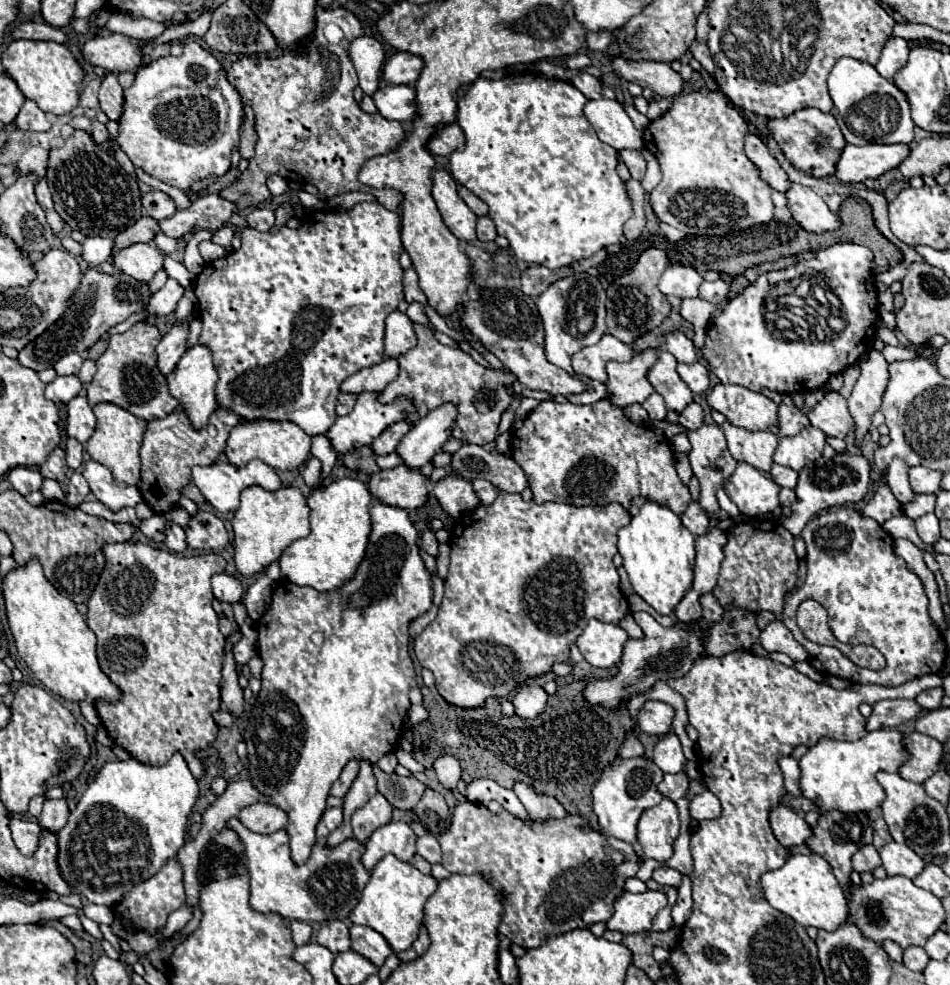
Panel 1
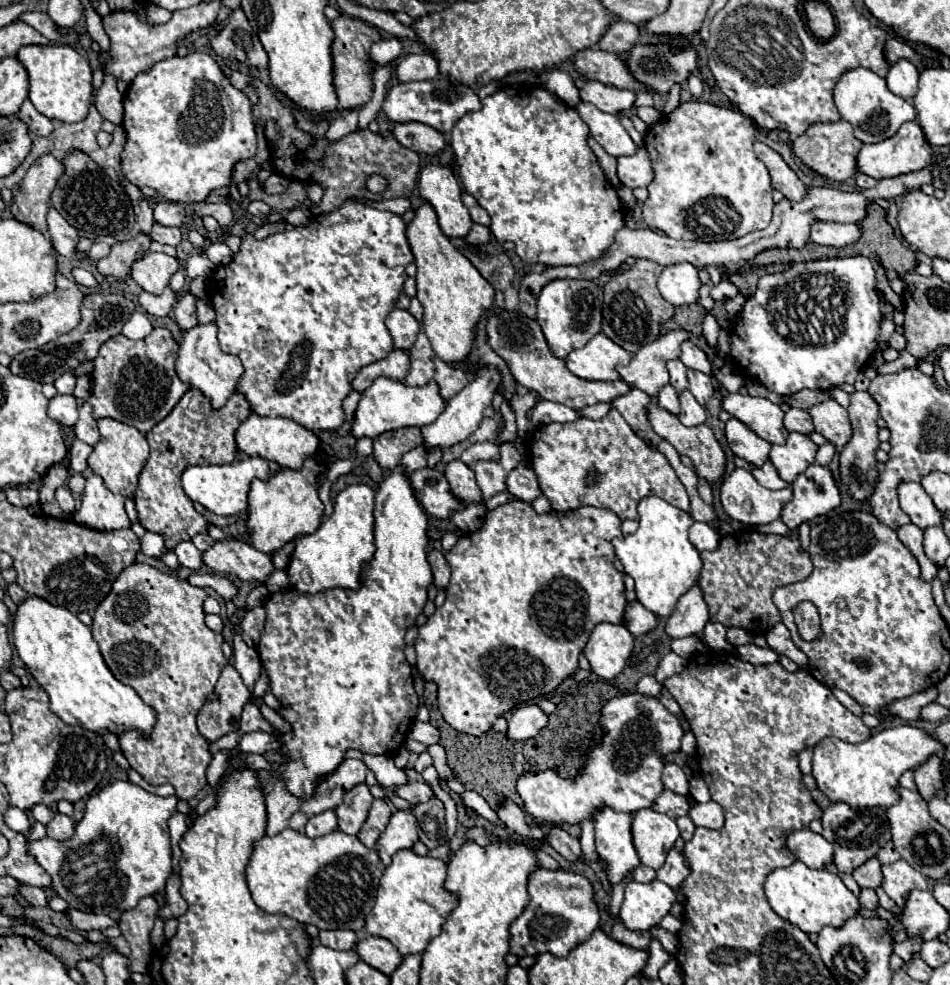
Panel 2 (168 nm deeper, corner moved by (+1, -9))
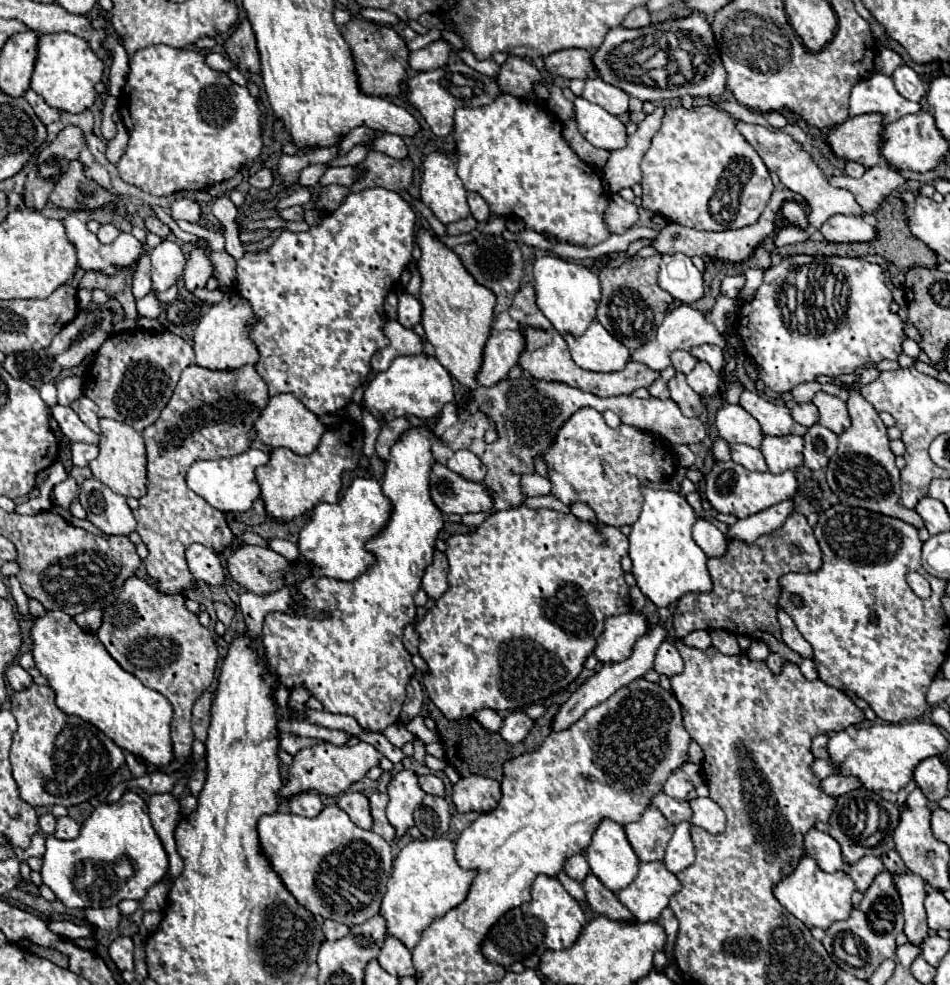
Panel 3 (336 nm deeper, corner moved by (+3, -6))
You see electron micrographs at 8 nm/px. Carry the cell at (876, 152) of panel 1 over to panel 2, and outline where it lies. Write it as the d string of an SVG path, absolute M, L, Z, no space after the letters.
M916 121L904 123L900 131L892 139L884 139L884 143L874 143L874 145L862 145L862 149L856 155L856 167L858 173L870 175L874 179L884 179L884 177L896 177L904 175L910 171L920 171L926 167L932 159L932 149L924 139L924 133L920 131L920 125Z

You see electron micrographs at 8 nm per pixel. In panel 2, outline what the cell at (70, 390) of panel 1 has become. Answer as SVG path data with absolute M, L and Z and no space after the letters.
M56 395L56 397L52 397L50 403L48 403L48 415L54 421L72 427L76 423L76 415L78 415L76 397L74 395Z

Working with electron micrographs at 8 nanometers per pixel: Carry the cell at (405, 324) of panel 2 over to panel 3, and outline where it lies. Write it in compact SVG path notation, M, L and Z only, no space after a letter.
M404 292L398 298L398 322L404 324L406 328L412 328L422 320L422 304L416 296Z

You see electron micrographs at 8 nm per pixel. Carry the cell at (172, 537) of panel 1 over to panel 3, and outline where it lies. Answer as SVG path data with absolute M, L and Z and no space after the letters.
M192 544L186 550L186 560L188 560L188 568L196 580L206 582L208 586L224 584L226 576L224 576L222 558L216 552L212 552L210 548L206 548L202 544Z

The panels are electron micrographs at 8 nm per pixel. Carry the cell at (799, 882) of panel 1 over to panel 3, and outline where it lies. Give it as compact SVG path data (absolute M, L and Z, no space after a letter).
M804 856L800 860L798 868L774 886L774 896L788 912L792 912L808 928L818 926L818 928L826 930L832 922L846 920L850 916L850 910L852 910L850 896L854 890L856 890L856 886L846 872L828 874L828 872L820 870L820 866L816 864L816 860L812 856Z

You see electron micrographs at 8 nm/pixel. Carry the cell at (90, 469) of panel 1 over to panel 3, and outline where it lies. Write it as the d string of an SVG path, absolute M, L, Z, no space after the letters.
M96 478L84 480L80 486L80 504L84 506L88 520L106 536L128 536L136 530L136 520L126 504L126 498L112 492Z

